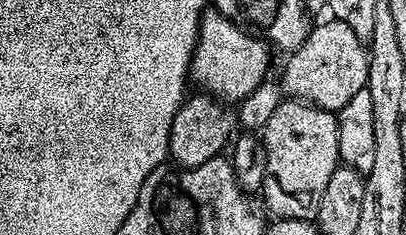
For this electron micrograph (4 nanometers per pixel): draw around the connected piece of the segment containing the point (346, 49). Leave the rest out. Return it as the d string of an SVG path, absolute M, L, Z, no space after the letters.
M342 19L315 26L307 38L288 57L283 69L283 89L288 98L305 101L319 109L337 111L357 95L357 91L367 88L370 67L368 46L353 33L353 29Z

